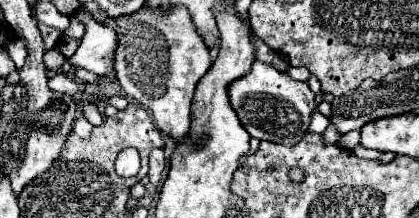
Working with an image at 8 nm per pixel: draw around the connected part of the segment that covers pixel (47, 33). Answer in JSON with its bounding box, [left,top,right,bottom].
[39,23,61,49]

